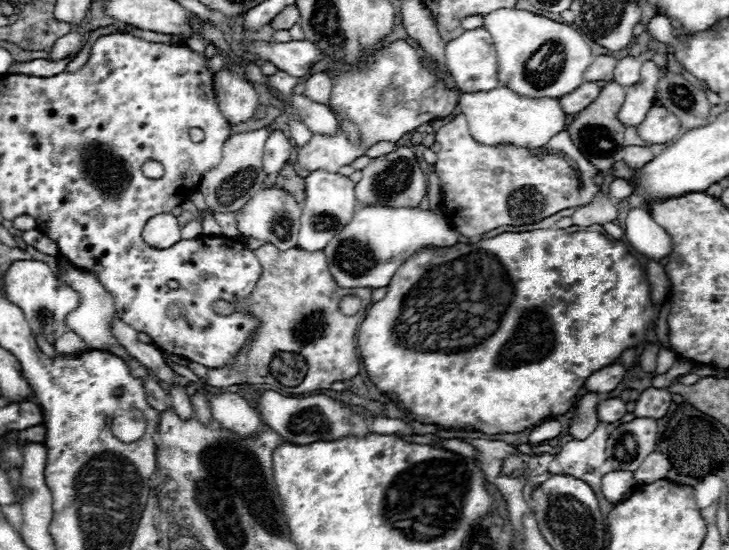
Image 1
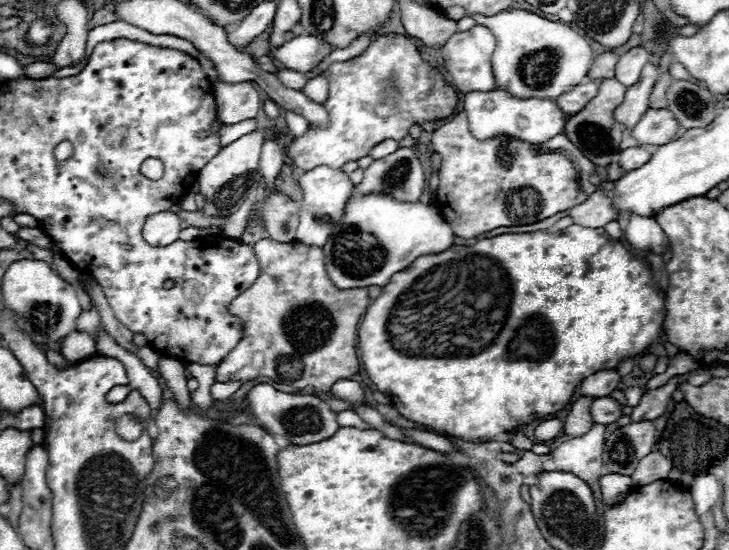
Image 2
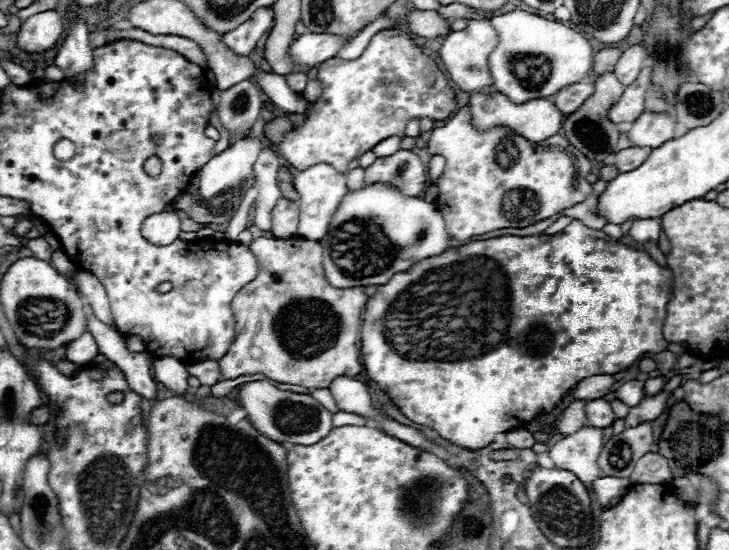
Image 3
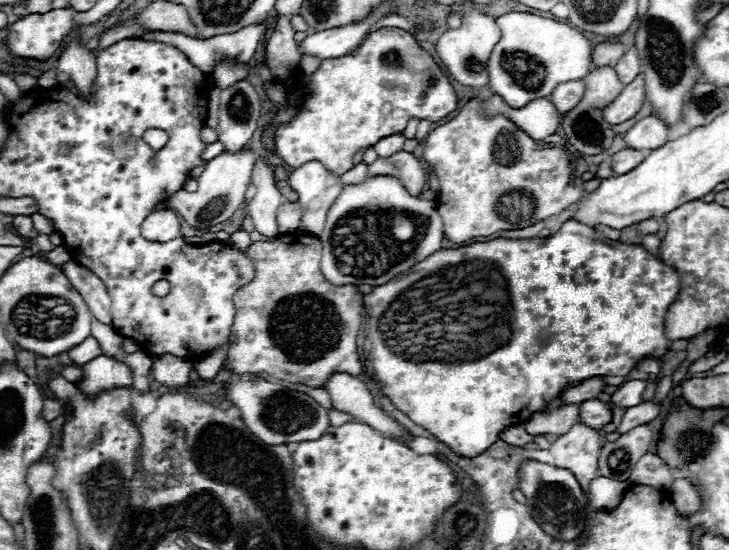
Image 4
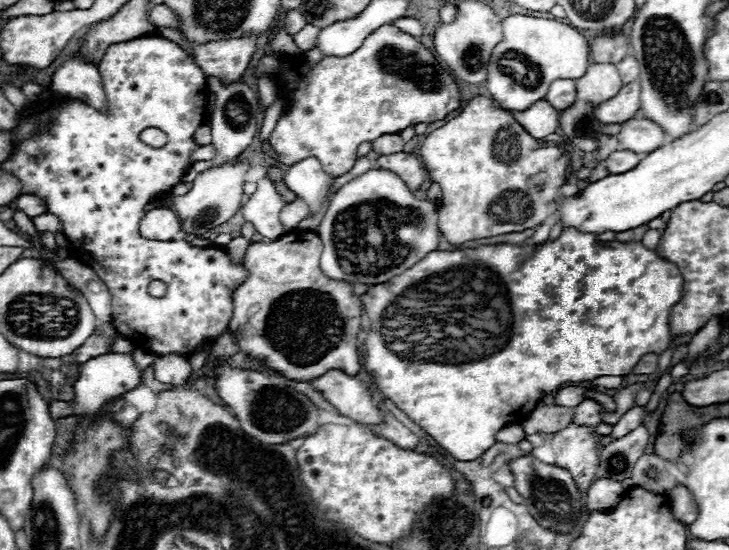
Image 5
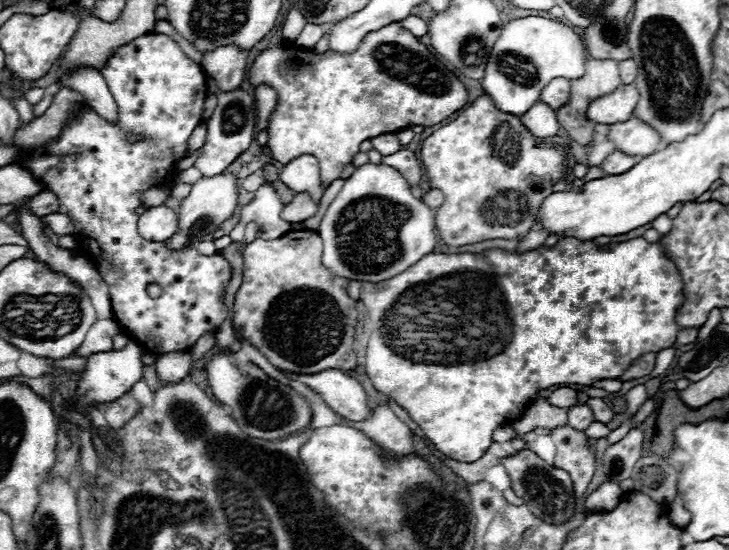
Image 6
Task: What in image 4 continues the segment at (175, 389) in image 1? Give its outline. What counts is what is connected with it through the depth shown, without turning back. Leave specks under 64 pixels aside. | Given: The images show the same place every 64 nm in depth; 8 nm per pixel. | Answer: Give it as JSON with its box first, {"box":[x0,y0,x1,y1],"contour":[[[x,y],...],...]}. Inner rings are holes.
{"box":[152,354,190,388],"contour":[[[172,354],[158,356],[152,366],[154,380],[170,388],[184,388],[188,384],[188,374],[190,374],[190,362],[176,358]]]}

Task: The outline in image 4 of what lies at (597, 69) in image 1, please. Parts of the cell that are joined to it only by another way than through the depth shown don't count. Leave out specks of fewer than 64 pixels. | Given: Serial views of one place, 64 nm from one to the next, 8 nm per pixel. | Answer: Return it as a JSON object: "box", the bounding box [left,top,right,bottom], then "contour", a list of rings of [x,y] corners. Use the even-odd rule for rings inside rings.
{"box":[592,40,628,66],"contour":[[[612,40],[612,42],[602,42],[602,44],[598,44],[596,48],[594,48],[594,52],[592,52],[592,62],[594,62],[594,66],[616,66],[616,62],[624,56],[624,52],[626,52],[628,48],[622,44],[622,42],[618,42],[618,40]]]}

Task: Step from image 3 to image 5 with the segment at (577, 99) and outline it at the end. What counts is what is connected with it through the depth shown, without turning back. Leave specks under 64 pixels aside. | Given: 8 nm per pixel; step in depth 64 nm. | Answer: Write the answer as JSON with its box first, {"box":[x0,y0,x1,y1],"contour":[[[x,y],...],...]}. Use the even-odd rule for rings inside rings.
{"box":[546,80,576,110],"contour":[[[556,80],[556,82],[552,82],[552,86],[546,94],[546,100],[556,110],[566,110],[576,100],[576,82],[574,80]]]}

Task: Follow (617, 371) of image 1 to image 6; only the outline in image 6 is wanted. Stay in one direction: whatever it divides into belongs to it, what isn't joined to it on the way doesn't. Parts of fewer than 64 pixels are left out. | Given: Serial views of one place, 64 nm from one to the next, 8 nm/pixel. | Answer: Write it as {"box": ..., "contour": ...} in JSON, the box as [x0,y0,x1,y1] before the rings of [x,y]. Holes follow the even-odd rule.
{"box":[548,388,578,408],"contour":[[[558,388],[548,396],[548,402],[558,408],[572,408],[578,404],[578,392],[572,388]]]}

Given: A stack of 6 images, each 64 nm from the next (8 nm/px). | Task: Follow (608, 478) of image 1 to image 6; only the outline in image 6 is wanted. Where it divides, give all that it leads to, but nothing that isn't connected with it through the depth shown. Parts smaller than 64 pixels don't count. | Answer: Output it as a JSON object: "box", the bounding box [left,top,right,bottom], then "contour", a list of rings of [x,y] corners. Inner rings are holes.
{"box":[586,482,624,512],"contour":[[[602,482],[588,498],[586,498],[586,510],[600,512],[600,510],[612,510],[616,508],[624,498],[624,490],[616,482]]]}

